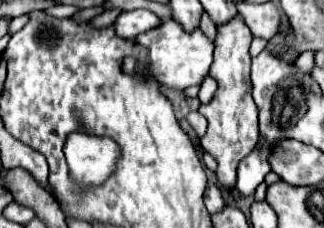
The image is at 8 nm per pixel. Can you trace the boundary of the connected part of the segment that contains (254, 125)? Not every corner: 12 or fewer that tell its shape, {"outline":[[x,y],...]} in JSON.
{"outline":[[240,17],[218,27],[210,77],[218,89],[198,113],[200,145],[234,187],[256,149],[250,41]]}

